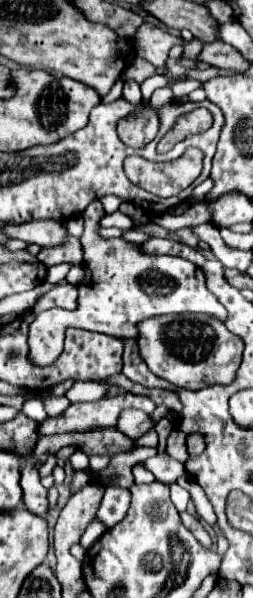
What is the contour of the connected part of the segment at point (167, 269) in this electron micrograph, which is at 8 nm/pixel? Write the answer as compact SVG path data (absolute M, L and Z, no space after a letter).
M92 201L82 217L84 217L84 235L82 235L82 247L84 247L84 279L78 285L80 297L78 297L78 309L72 313L72 321L84 321L84 323L70 323L74 327L82 327L88 331L98 331L106 335L114 335L120 339L134 339L136 337L136 323L144 321L154 315L166 315L166 313L206 313L214 319L226 321L226 307L208 291L206 277L200 267L194 263L180 259L180 257L168 257L168 255L142 255L134 243L128 243L124 239L102 239L96 231L100 229L98 221L104 215L102 203Z

